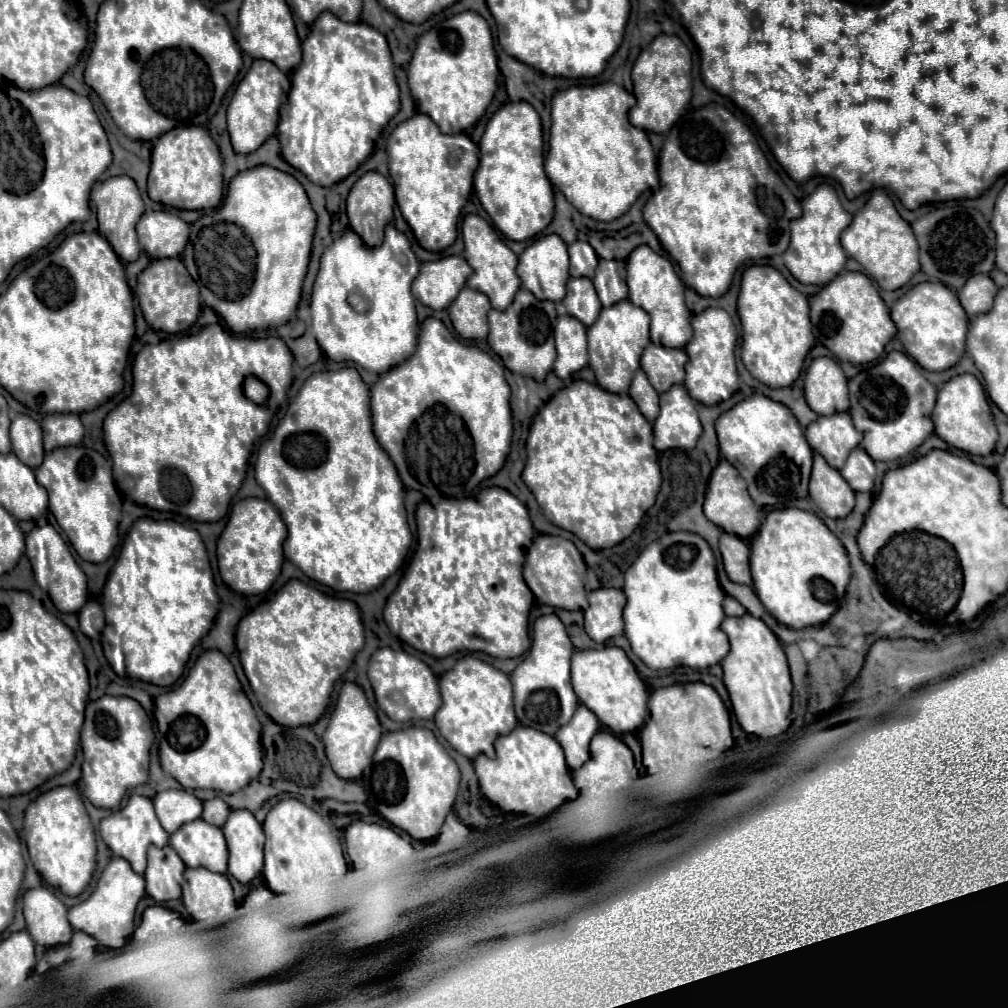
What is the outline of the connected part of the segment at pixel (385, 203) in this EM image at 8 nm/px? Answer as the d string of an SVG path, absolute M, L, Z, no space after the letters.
M366 172L352 186L346 200L350 228L360 236L362 234L362 218L364 214L374 214L378 226L386 226L392 222L394 210L394 188L392 184L378 172Z

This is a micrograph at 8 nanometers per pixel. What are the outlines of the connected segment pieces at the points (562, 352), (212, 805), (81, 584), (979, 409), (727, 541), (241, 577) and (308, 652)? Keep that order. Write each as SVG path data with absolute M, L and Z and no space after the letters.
M566 314L558 318L554 336L556 336L556 352L558 352L558 358L554 362L554 372L558 378L566 380L588 364L586 328L574 316Z
M212 798L204 802L204 814L202 818L212 826L222 826L230 816L230 808L222 798Z
M36 526L32 532L26 534L26 556L32 564L34 578L40 584L42 590L48 592L54 606L60 612L78 612L82 604L86 604L86 576L76 564L68 544L62 540L62 536L54 530L54 526Z
M972 374L954 376L938 390L938 402L932 412L932 422L934 422L934 432L944 442L968 454L988 456L994 450L994 444L998 440L998 432L994 426L994 418L992 418L984 388L978 382L978 378Z
M724 532L720 536L720 552L722 552L722 560L724 560L724 568L726 568L728 578L732 582L752 586L750 566L748 566L750 548L746 546L746 542L734 534Z
M244 498L232 506L230 520L218 540L216 558L222 580L240 594L262 594L266 592L284 562L282 542L286 538L286 524L272 502L262 498Z
M290 580L274 598L240 620L236 648L260 708L278 724L310 726L324 714L334 682L364 648L360 610L350 600L338 600L300 580Z

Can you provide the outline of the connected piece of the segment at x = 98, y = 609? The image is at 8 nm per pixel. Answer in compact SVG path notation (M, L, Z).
M90 600L80 612L80 630L92 638L92 640L98 640L100 634L102 634L102 628L104 628L104 612L102 612L102 606L100 602L96 600Z

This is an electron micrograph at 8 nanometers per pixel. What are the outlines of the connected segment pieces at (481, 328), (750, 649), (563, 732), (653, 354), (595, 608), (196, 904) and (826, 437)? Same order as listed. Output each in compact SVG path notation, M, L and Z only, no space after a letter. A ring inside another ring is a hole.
M462 288L458 298L448 308L454 330L464 340L484 340L488 334L486 316L490 312L490 300L478 290Z
M750 614L724 618L720 628L728 632L730 640L730 652L722 660L722 668L724 684L732 700L732 713L736 714L738 724L744 732L760 738L774 738L782 734L790 726L788 714L792 704L792 680L780 640L760 618Z
M580 704L576 710L576 716L564 728L560 728L560 732L554 734L560 746L564 748L570 770L580 768L590 758L588 744L592 736L598 732L598 728L600 728L600 722L596 714L588 710L584 704Z
M648 344L644 348L640 366L658 392L666 392L674 384L684 382L684 364L688 356L682 348L664 348Z
M598 588L588 594L588 610L584 612L584 630L586 634L596 640L596 642L606 642L608 638L620 636L624 632L624 606L626 606L626 596L618 588Z
M186 868L182 900L194 920L226 922L236 916L236 900L228 878L206 868Z
M848 412L820 416L804 428L804 436L812 450L822 454L836 470L844 466L850 450L856 448L862 440L862 432L854 428Z

